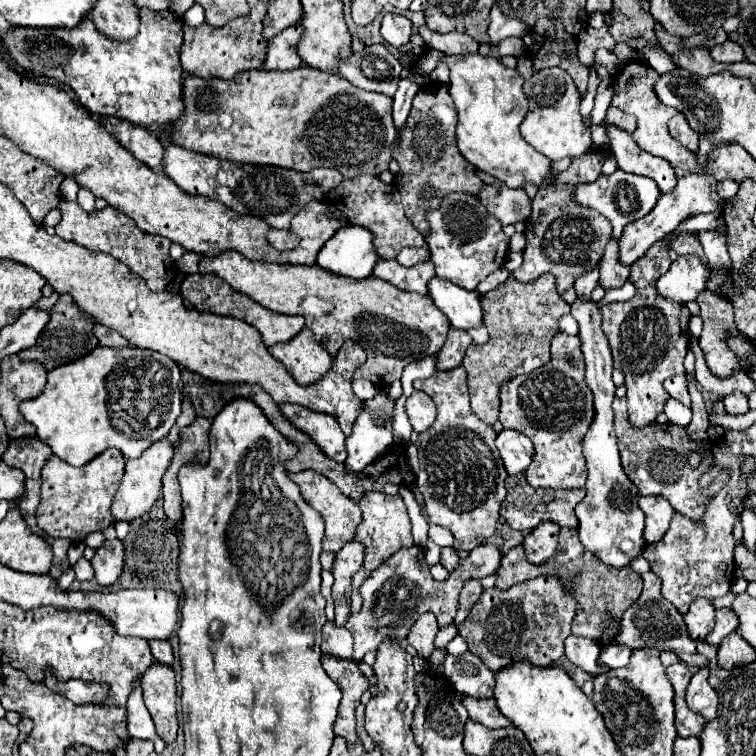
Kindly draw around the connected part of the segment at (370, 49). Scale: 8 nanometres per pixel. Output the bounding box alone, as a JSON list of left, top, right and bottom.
[338,44,402,96]

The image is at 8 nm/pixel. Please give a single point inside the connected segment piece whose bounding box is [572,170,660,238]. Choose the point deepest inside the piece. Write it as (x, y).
(623, 198)

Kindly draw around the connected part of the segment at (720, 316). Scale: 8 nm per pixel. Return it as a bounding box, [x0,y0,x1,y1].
[696,290,744,378]

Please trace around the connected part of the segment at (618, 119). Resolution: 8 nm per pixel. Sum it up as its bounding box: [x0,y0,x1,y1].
[604,106,636,132]

